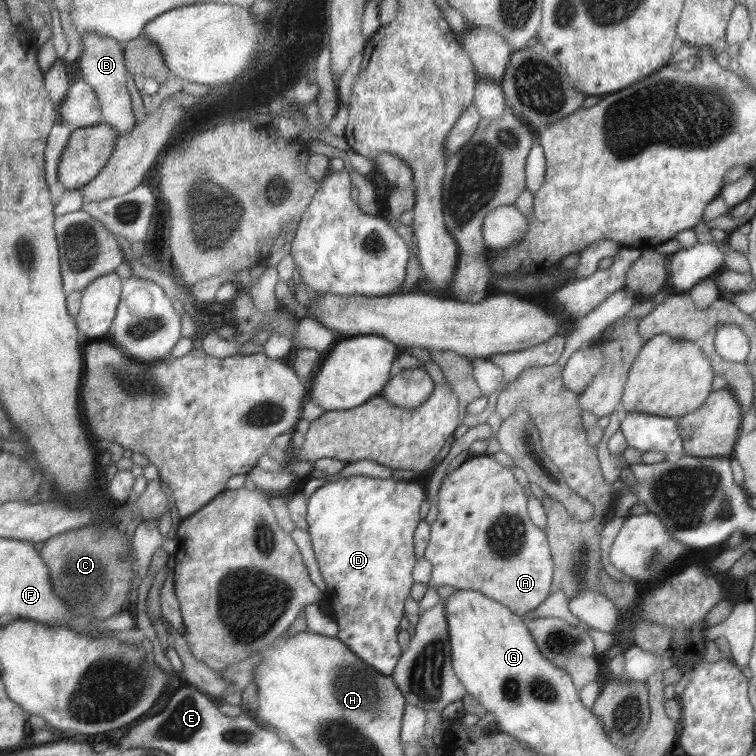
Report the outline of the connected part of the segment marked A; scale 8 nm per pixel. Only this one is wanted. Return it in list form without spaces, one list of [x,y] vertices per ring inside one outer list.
[[[487,454],[468,459],[444,480],[437,499],[439,512],[430,526],[430,540],[424,554],[432,564],[428,587],[444,585],[476,590],[521,617],[549,597],[554,572],[550,545],[544,530],[530,520],[528,497],[511,467],[498,463],[494,456]]]

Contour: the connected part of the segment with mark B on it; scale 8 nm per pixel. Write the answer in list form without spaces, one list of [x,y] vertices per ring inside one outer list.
[[[88,33],[83,35],[83,56],[81,70],[84,78],[94,85],[102,100],[106,123],[118,128],[120,135],[132,132],[138,126],[132,94],[128,90],[127,48],[128,42],[108,38],[104,34]]]

